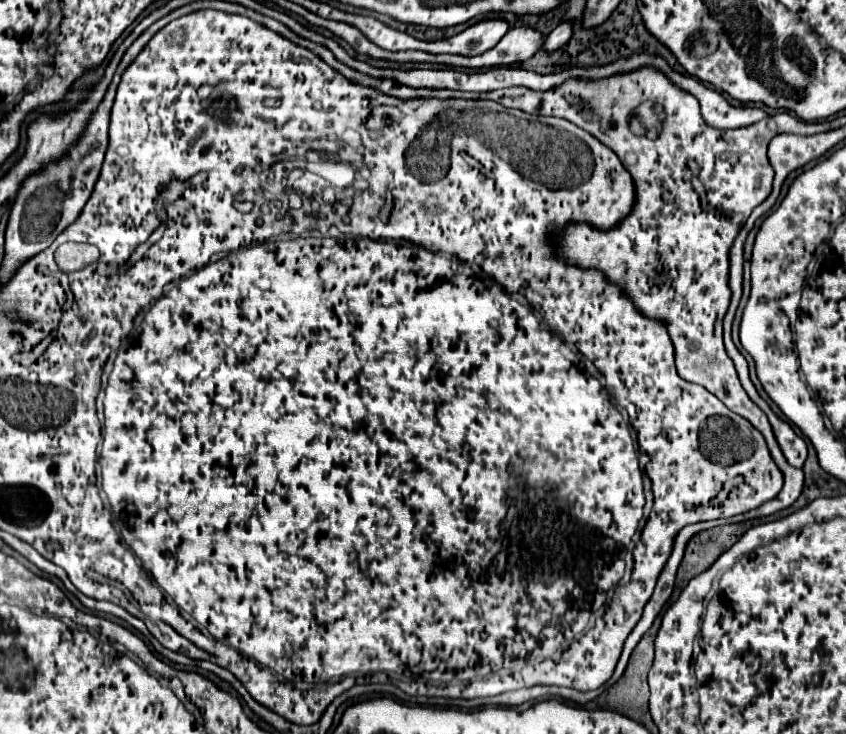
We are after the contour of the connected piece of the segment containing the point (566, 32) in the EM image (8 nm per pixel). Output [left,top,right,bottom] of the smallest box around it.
[542,23,572,53]

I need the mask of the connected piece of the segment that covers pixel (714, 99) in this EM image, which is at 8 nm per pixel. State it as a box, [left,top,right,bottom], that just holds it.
[650,55,766,129]

